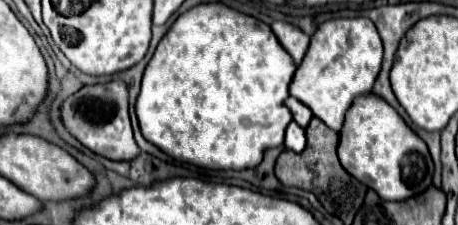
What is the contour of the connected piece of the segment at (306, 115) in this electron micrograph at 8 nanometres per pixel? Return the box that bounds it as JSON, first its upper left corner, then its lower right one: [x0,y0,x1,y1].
[285,97,313,127]

